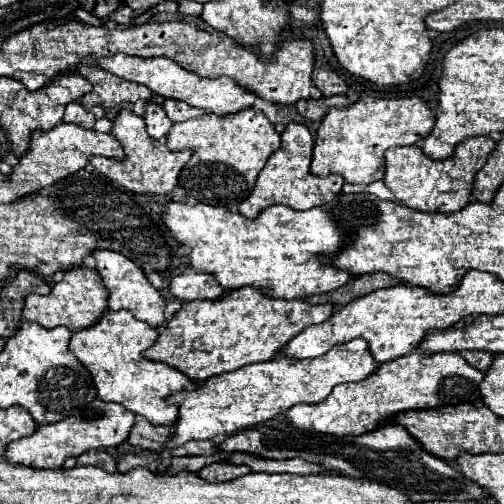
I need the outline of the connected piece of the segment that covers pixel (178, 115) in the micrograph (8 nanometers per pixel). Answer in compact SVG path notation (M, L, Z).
M166 99L162 103L162 107L164 107L166 115L170 117L170 121L174 121L174 123L180 123L180 121L188 121L188 119L206 115L204 109L194 109L190 105L186 105L184 101L174 101L174 99Z

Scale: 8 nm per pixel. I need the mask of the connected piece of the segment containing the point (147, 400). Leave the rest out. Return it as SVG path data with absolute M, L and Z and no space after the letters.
M106 311L98 325L78 331L70 339L70 351L90 369L98 397L124 405L128 411L146 417L152 425L172 427L178 421L178 405L170 405L166 397L182 391L196 389L198 385L182 371L166 365L148 361L142 353L150 349L158 339L158 331L138 321L130 311Z

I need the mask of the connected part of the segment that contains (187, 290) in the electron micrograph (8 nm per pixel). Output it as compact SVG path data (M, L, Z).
M188 271L172 279L170 291L182 301L194 299L218 299L224 289L216 283L216 279L202 271Z

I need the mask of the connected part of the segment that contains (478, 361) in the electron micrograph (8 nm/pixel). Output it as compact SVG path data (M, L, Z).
M460 351L460 355L462 355L472 367L476 367L476 369L480 369L480 371L484 371L484 373L490 369L492 359L494 359L494 355L492 355L490 351Z

